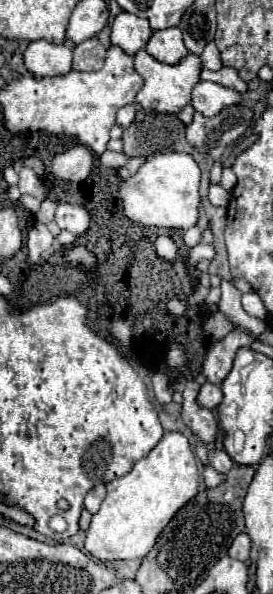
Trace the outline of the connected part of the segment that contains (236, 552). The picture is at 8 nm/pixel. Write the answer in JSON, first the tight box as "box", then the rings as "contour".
{"box":[228,533,250,561],"contour":[[[240,533],[232,541],[232,545],[228,549],[228,555],[232,559],[238,559],[238,561],[248,561],[248,557],[250,557],[250,537],[246,533]]]}

